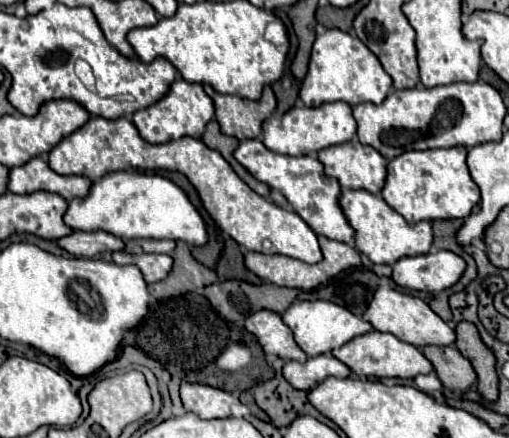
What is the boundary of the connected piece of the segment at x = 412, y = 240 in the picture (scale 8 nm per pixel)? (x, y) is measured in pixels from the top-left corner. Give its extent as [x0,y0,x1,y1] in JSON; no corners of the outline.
[341,191,433,265]

